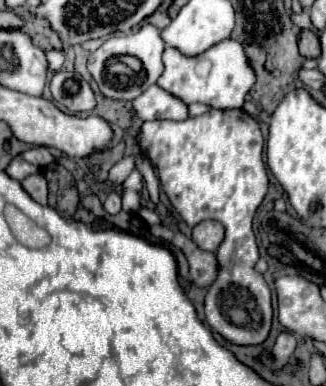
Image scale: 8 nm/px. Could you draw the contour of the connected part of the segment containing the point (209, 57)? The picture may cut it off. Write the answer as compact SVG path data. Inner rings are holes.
M227 38L197 56L185 56L177 48L167 46L163 52L163 64L165 64L165 72L161 74L157 84L163 90L179 96L187 104L203 102L203 104L209 104L213 108L223 108L223 110L243 108L245 96L255 84L255 72L253 72L253 66L249 64L249 56L243 44L233 38Z

